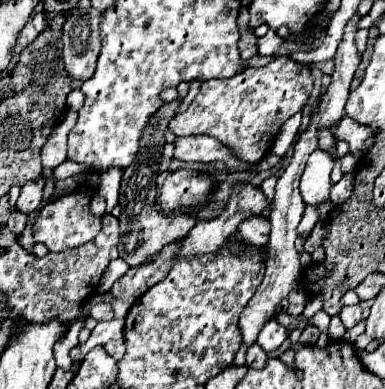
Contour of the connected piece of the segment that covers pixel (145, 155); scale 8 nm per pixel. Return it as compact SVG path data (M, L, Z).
M178 100L164 104L160 112L156 112L156 116L152 116L152 122L148 122L148 128L144 130L144 136L140 140L140 156L136 158L136 162L132 166L128 166L124 170L124 178L120 184L120 206L122 206L122 214L120 214L120 244L118 244L118 252L120 258L126 260L126 264L130 266L140 266L144 262L148 262L150 258L154 258L156 254L160 254L160 250L168 244L180 242L188 236L188 232L196 226L196 220L190 220L190 216L186 214L162 214L160 208L156 208L154 204L154 190L156 190L156 176L158 176L158 164L162 160L162 146L166 144L164 140L164 132L168 130L168 122L174 118L176 108L180 106Z

